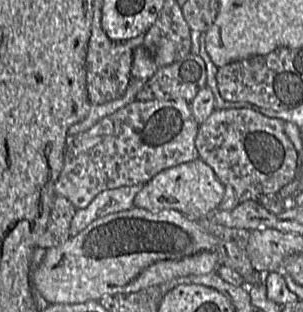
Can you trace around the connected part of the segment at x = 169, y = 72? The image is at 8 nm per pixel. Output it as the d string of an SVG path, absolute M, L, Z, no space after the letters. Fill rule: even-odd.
M188 53L171 64L158 67L138 91L135 100L185 100L190 103L206 85L204 60L198 54Z

